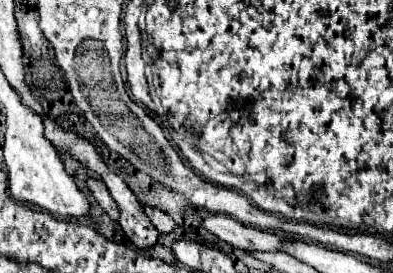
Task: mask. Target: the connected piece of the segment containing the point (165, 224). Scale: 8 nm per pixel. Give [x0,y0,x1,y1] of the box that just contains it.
[143,205,175,233]

